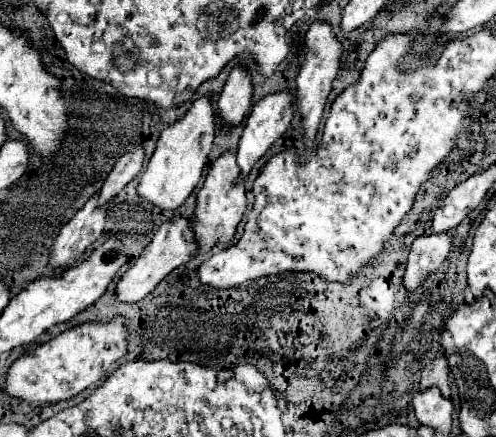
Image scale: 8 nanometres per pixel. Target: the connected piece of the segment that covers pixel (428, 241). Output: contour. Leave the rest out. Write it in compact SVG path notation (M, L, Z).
M446 233L418 237L412 243L412 251L408 257L404 287L410 293L416 291L420 283L442 265L442 261L450 253L450 247L452 247L452 237L448 237Z

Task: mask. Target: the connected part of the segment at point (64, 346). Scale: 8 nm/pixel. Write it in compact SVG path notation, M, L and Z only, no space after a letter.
M118 317L110 323L84 323L68 329L32 353L18 357L6 373L6 393L28 403L56 403L82 393L92 383L98 383L106 369L124 355L126 327Z

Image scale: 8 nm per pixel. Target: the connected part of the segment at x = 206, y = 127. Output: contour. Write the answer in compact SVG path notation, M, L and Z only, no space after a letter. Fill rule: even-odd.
M206 95L206 97L196 99L190 111L182 119L178 119L174 125L166 127L160 133L156 151L152 153L148 167L136 187L138 195L160 209L168 209L168 211L178 209L188 199L188 195L194 191L194 187L198 185L202 177L202 169L208 161L214 133L216 133L214 109L212 109L210 97Z

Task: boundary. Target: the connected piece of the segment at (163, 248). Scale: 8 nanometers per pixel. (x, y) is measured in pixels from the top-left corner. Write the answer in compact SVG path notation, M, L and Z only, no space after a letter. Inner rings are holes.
M174 217L168 223L164 223L158 233L154 235L152 243L142 251L142 255L136 259L136 263L120 277L120 281L116 283L116 299L122 303L138 303L140 299L144 299L168 273L172 273L176 267L184 265L186 261L192 259L192 255L196 253L196 239L194 233L190 229L188 219L184 217Z

